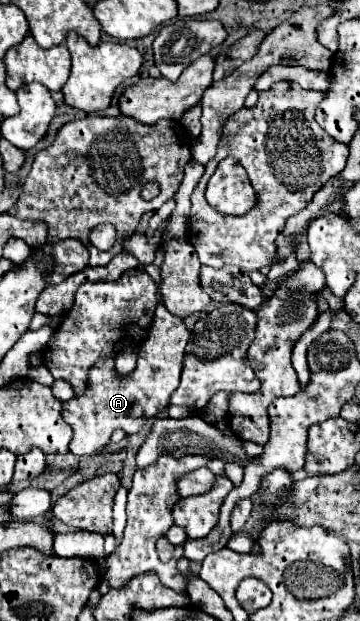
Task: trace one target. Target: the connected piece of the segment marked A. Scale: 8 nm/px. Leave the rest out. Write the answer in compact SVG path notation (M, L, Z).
M159 298L153 322L149 326L149 336L139 348L137 368L131 374L119 374L113 358L99 362L99 366L87 374L87 394L83 394L83 398L63 402L63 418L73 428L73 440L69 444L71 452L77 456L93 456L107 446L113 430L123 430L127 434L139 432L147 418L165 410L169 406L169 396L179 386L187 340L189 330L185 328L183 320L173 316L165 308L163 298Z

